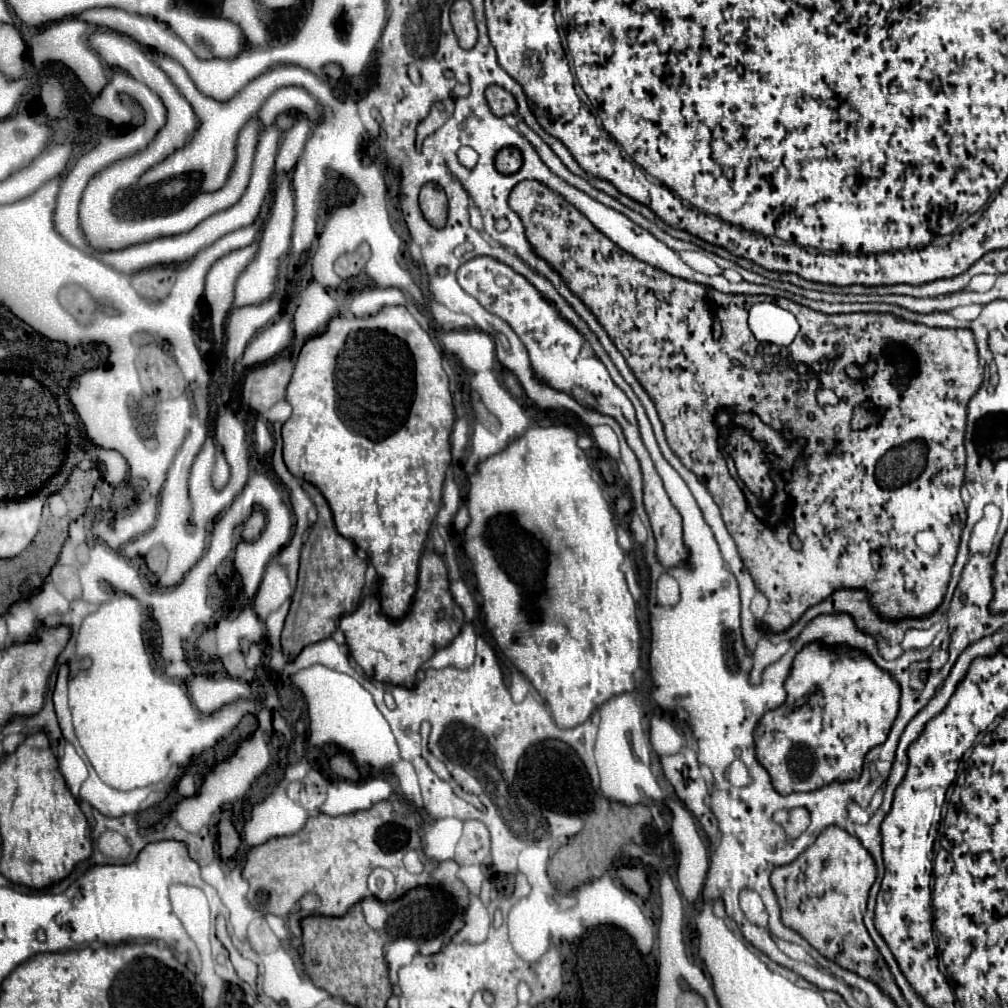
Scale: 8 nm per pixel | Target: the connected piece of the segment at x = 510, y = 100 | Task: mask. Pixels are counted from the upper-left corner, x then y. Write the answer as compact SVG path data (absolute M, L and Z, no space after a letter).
M488 86L488 90L486 90L486 100L488 100L490 110L492 110L496 116L514 114L516 108L518 108L514 96L512 96L508 90L504 90L502 86Z

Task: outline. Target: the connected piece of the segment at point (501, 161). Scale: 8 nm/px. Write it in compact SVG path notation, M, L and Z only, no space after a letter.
M502 148L496 156L496 170L502 174L514 174L522 166L522 154L518 148Z

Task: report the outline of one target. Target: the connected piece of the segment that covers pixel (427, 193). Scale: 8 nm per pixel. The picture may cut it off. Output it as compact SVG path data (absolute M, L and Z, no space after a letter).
M428 182L426 186L422 186L422 190L420 190L420 208L424 212L424 218L434 228L442 228L446 224L448 200L446 200L444 190L438 184Z

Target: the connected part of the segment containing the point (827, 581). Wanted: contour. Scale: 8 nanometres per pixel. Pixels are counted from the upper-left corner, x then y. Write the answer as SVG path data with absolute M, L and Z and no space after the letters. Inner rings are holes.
M536 180L516 184L508 202L522 218L526 238L536 254L550 262L566 284L570 284L570 290L594 312L594 316L598 316L598 322L606 328L614 344L618 344L622 356L626 356L634 376L638 376L640 384L646 392L650 392L650 398L658 408L658 416L662 416L666 440L670 440L674 454L682 460L682 464L686 464L686 468L706 480L706 488L710 488L710 494L722 508L722 518L734 536L744 566L754 578L756 588L764 592L770 602L768 612L762 618L762 624L766 624L770 632L784 632L790 624L794 624L794 620L798 620L798 616L802 616L802 612L806 612L808 606L818 604L830 596L834 588L842 586L866 588L874 608L878 608L878 614L892 620L902 616L926 616L942 602L952 564L956 560L960 534L966 524L966 506L960 498L966 462L966 404L984 378L984 370L978 364L974 334L970 330L926 328L922 324L902 322L890 314L822 314L796 302L788 302L788 310L800 324L800 334L788 346L788 356L798 364L814 368L818 388L830 388L838 398L848 398L836 406L824 406L818 414L800 414L800 398L762 394L762 344L756 342L748 328L748 310L752 304L762 302L762 296L722 294L636 260L598 232L590 220L560 194ZM870 358L876 358L878 370L866 380L866 384L852 380L844 372L848 364L864 364ZM856 406L880 410L880 422L866 430L852 432L850 420ZM720 412L754 412L774 430L790 432L786 440L806 440L800 462L792 468L792 472L788 472L788 478L784 472L786 494L792 500L792 508L782 516L782 522L778 522L776 528L770 528L754 516L738 480L728 472L720 444L720 426L716 422ZM790 522L802 542L802 550L790 548ZM928 528L940 542L940 552L936 556L924 554L914 542L916 532Z

